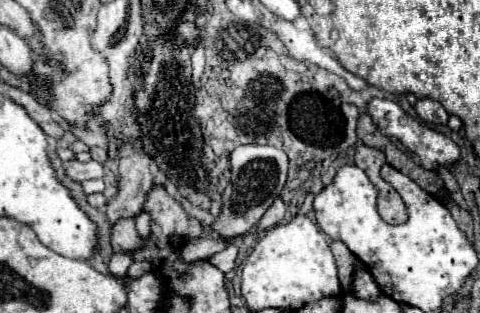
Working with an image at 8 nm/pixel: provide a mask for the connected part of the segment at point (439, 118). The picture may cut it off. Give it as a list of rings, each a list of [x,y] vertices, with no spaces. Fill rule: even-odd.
[[[423,98],[423,100],[419,100],[415,104],[415,110],[417,110],[417,114],[419,114],[421,120],[431,122],[431,124],[447,124],[447,120],[449,120],[447,110],[437,100]]]

